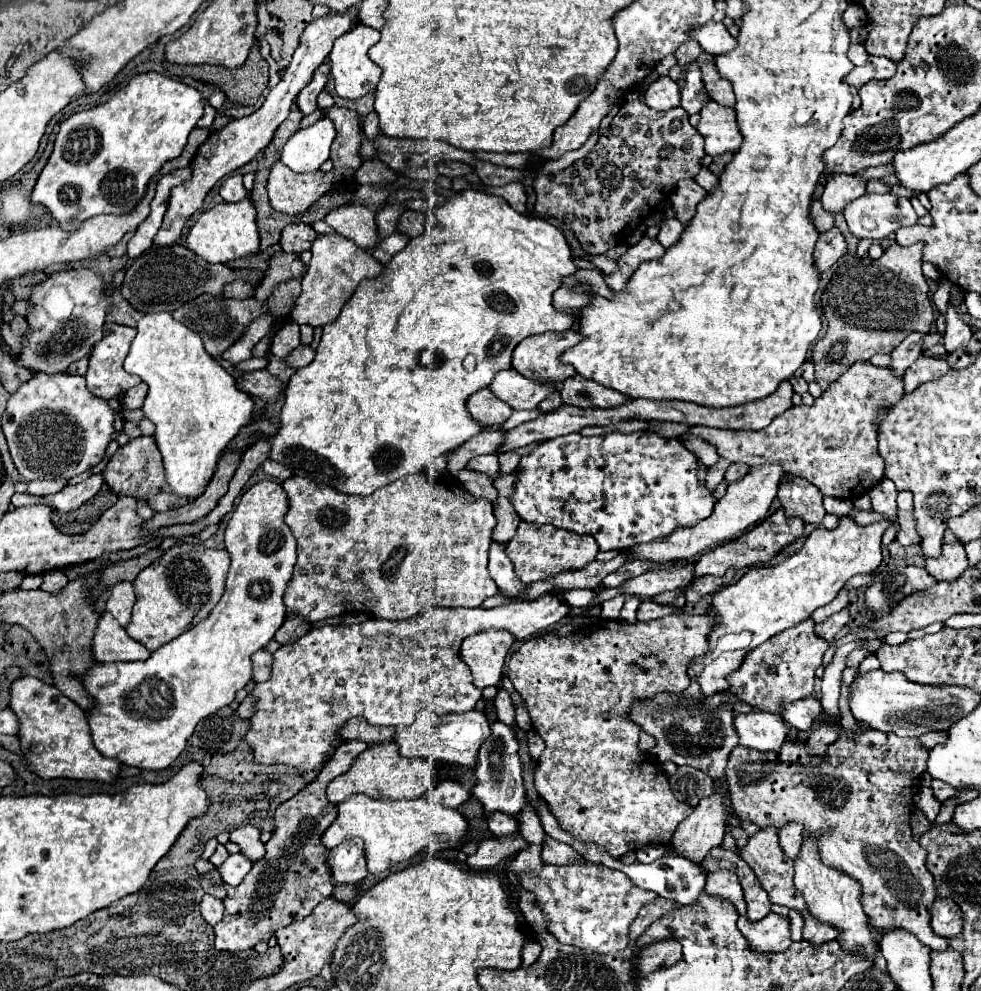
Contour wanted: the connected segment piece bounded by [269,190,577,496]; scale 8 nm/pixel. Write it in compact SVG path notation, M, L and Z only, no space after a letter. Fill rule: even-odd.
M463 190L461 194L457 194L455 198L445 202L443 206L435 206L427 217L429 218L426 218L423 234L417 236L417 238L411 238L409 244L391 258L391 262L385 266L379 280L377 278L375 280L363 280L359 284L359 288L355 290L355 294L343 306L339 318L335 322L323 326L323 336L321 336L321 342L317 346L315 360L309 366L297 370L285 386L285 406L281 410L281 416L279 416L279 430L277 430L275 436L271 436L271 456L269 456L269 460L275 460L275 462L287 466L289 470L293 470L299 476L305 476L305 478L309 478L317 484L331 486L337 492L369 496L375 490L395 482L395 480L399 480L407 474L419 472L435 456L439 456L443 452L449 452L449 450L457 448L459 444L465 444L475 434L481 434L483 430L487 430L487 426L479 424L477 420L471 420L471 414L467 412L467 406L465 406L469 396L473 392L489 386L497 372L511 368L513 350L521 340L525 340L527 336L543 334L547 330L563 332L563 330L573 326L571 314L557 312L551 304L553 292L561 286L559 280L577 270L577 266L571 260L571 248L567 246L565 236L559 228L555 228L553 224L549 224L541 218L521 216L519 212L515 212L507 204L507 200L503 200L499 196L493 196L493 194L479 192L479 190ZM483 266L491 266L491 274L483 274L479 270ZM425 350L431 350L437 356L437 362L431 368L423 366L423 362L421 362L421 354ZM469 354L473 354L475 360L477 360L477 370L473 370L473 372L467 372L463 368L463 360Z

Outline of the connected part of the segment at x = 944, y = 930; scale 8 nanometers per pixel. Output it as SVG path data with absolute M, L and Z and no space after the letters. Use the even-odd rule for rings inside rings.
M935 900L931 906L931 928L935 934L945 938L959 936L963 928L959 906L953 900Z

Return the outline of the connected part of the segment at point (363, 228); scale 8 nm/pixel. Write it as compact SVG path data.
M341 206L325 216L325 222L341 236L353 240L363 250L373 250L379 244L375 210L367 206Z

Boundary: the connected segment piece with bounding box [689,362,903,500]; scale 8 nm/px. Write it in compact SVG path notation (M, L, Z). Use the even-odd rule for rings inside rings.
M857 362L855 366L851 366L843 376L839 376L817 400L813 406L791 406L785 414L777 416L767 428L759 430L759 432L753 432L753 430L717 430L717 428L711 428L711 426L691 426L689 432L709 444L713 444L717 448L717 454L719 458L725 458L729 462L745 462L749 468L753 466L763 466L763 464L783 464L783 472L785 474L791 474L791 476L801 476L805 480L809 480L811 484L815 484L821 494L825 496L833 496L833 498L841 498L841 500L853 500L853 498L859 498L863 492L869 492L873 486L877 486L877 482L883 480L883 472L885 472L885 464L883 464L883 458L877 454L877 428L875 428L875 412L877 408L881 408L883 404L897 404L903 396L903 378L897 378L895 372L891 372L891 368L879 368L879 366L873 366L871 362Z

